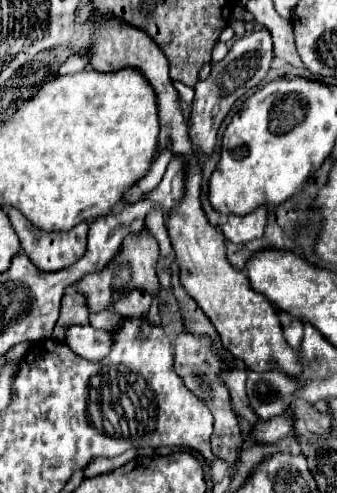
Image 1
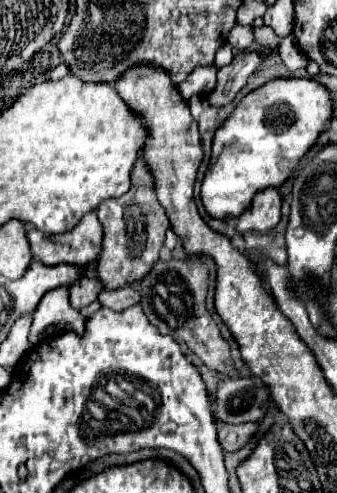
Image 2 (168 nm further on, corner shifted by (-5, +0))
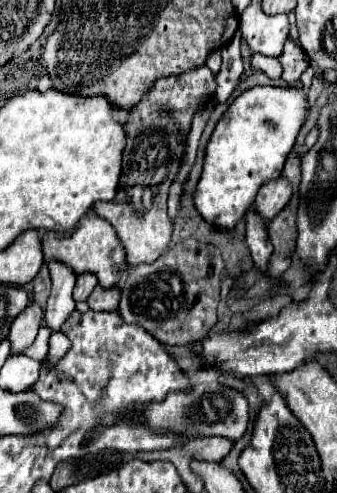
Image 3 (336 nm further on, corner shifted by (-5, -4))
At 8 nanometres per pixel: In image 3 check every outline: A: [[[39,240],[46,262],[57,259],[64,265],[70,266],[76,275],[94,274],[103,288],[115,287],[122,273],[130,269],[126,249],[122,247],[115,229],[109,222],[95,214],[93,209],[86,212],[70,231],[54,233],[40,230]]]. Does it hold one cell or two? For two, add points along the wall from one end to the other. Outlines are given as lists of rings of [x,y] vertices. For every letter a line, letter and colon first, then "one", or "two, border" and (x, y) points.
A: one

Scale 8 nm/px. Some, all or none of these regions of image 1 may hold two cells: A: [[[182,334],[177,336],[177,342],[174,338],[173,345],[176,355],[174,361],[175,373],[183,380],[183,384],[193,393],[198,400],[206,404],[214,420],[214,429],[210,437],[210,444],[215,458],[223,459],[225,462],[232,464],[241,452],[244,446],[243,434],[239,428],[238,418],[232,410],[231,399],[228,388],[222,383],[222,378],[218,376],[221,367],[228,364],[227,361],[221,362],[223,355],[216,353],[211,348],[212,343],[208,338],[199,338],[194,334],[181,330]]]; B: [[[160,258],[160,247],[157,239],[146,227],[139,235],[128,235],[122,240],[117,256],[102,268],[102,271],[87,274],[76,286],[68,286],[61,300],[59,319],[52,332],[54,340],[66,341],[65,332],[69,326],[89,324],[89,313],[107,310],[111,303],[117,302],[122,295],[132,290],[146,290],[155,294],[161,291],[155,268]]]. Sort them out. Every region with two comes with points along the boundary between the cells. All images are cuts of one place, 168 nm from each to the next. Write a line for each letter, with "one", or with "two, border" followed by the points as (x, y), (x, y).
A: one
B: two, border (76, 286), (86, 298), (87, 308), (91, 311)

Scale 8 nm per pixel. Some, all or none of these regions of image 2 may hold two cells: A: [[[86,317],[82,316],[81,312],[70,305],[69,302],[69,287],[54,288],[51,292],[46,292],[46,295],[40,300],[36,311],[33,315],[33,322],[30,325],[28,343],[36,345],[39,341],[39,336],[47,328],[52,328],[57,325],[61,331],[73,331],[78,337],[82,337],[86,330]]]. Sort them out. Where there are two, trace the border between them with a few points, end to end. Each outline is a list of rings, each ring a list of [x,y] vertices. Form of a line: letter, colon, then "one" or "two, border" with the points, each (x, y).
A: one

